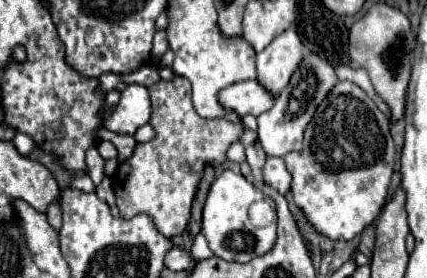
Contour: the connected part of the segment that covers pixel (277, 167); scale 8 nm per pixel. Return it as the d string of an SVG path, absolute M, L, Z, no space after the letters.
M267 158L263 166L263 178L269 186L273 186L281 194L289 192L291 188L291 174L287 172L283 158Z

